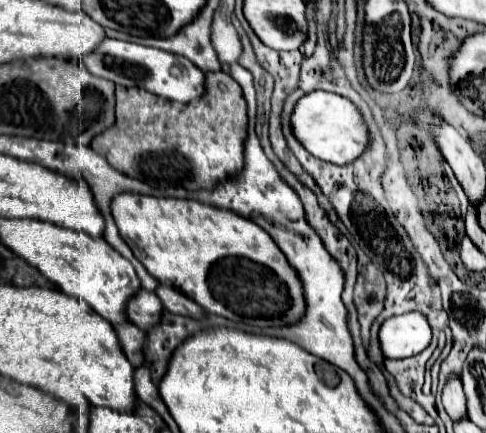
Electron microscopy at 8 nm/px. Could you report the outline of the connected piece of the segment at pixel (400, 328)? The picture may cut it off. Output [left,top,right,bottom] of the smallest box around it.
[380,312,432,360]

